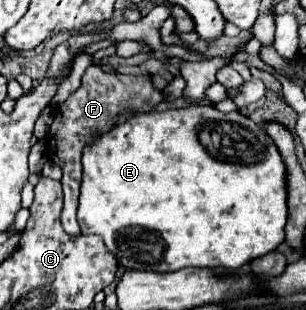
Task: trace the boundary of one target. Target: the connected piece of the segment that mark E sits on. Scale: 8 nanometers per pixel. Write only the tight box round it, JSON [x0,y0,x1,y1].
[78,105,288,273]

